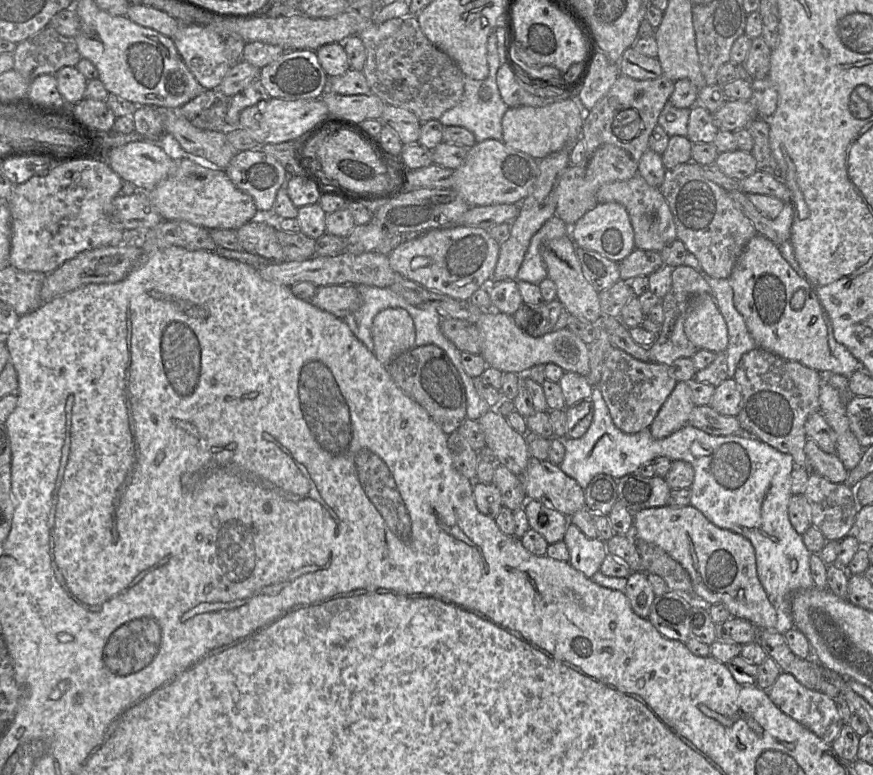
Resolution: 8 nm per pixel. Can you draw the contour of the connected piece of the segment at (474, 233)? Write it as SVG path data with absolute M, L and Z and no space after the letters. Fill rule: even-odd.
M466 225L447 228L434 228L401 242L389 253L391 268L407 279L413 280L429 290L435 290L459 300L468 300L481 287L487 287L492 281L500 244L494 240L488 230Z

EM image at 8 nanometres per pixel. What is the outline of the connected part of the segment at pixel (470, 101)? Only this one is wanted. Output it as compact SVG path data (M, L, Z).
M492 31L487 42L487 62L489 75L485 80L475 80L464 75L464 93L462 100L451 109L445 111L438 119L444 126L461 126L471 131L476 142L486 139L502 140L502 117L509 108L503 101L496 82L496 74L501 66L497 50L497 37Z

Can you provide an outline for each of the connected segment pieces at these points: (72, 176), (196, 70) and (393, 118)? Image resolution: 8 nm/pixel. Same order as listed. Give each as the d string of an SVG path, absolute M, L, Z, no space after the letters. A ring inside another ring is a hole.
M90 155L76 158L69 161L59 161L47 175L35 175L26 182L14 185L14 188L5 200L11 213L11 249L9 256L9 264L17 269L24 271L38 271L50 273L62 265L67 260L75 257L77 254L96 247L117 246L124 243L124 231L116 225L112 219L112 203L114 198L121 193L123 180L119 175L102 159L96 159Z
M180 24L172 39L201 88L218 89L231 67L225 56L225 38L199 24Z
M386 104L379 120L398 133L403 145L418 143L422 121L413 112Z

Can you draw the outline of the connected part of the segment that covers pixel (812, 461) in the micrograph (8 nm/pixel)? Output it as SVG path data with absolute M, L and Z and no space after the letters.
M807 439L804 447L811 473L819 474L831 482L843 483L848 477L842 461L836 453L826 453L812 439Z

